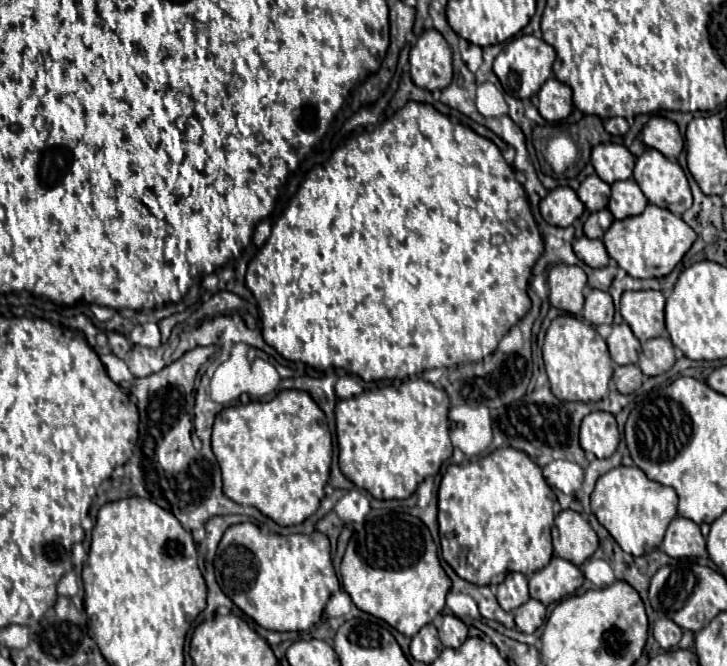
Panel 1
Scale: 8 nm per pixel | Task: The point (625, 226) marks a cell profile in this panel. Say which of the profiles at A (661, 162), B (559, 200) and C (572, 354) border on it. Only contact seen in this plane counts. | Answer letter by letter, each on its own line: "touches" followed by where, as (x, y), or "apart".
A: touches (664, 208)
B: apart
C: apart

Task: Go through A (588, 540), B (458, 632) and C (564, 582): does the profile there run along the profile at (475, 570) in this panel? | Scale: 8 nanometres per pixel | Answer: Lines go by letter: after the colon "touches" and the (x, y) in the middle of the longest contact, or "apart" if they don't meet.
A: touches (551, 533)
B: apart
C: touches (542, 567)

